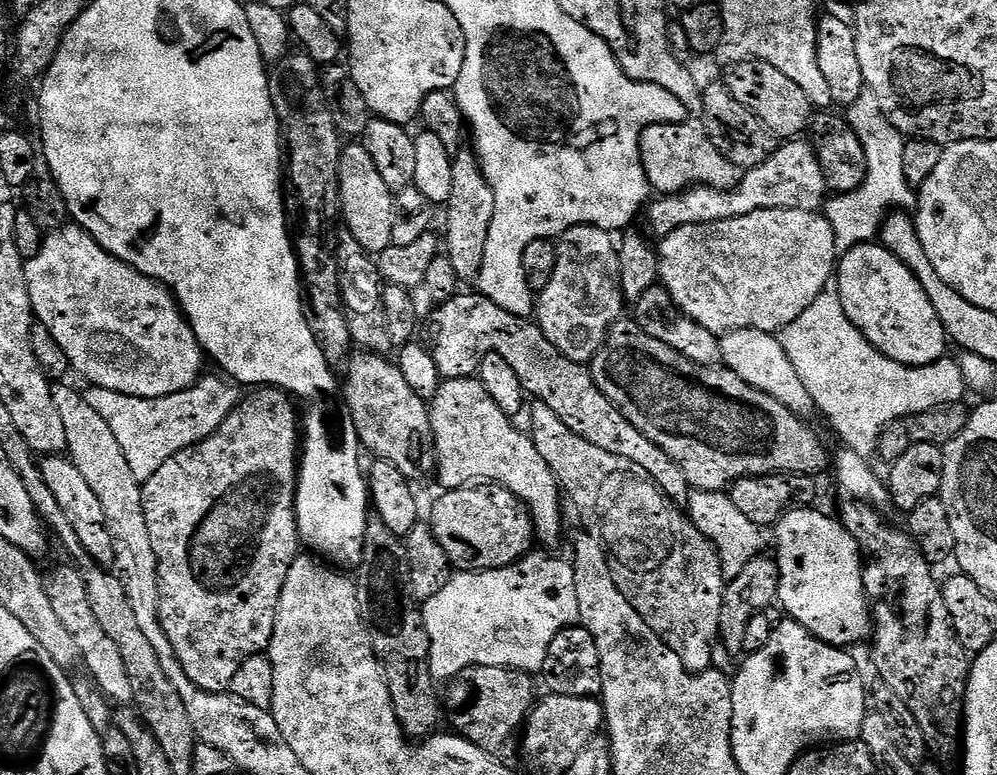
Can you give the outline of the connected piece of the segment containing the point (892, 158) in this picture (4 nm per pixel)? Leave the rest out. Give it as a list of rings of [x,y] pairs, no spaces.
[[[864,91],[858,102],[847,105],[848,125],[858,134],[862,150],[866,154],[868,173],[864,181],[853,192],[836,194],[825,203],[822,212],[828,217],[836,235],[836,251],[843,254],[854,246],[875,241],[884,225],[884,217],[893,210],[908,210],[915,205],[918,196],[902,174],[902,150],[905,137],[884,117],[882,106],[876,95]]]

